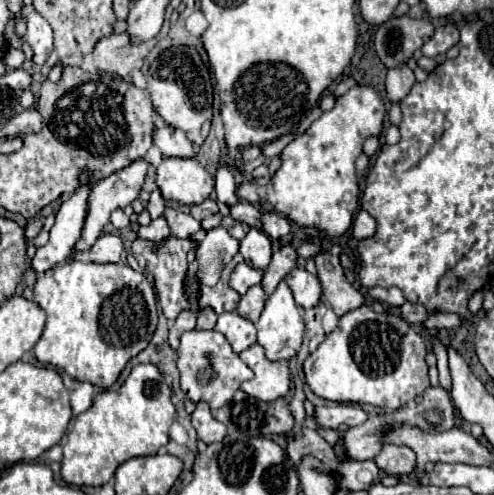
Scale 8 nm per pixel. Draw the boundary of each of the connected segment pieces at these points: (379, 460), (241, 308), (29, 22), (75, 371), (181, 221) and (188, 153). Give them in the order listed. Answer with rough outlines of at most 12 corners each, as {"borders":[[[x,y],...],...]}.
{"borders":[[[382,445],[374,463],[388,475],[408,475],[416,455],[408,447]],[[254,285],[240,299],[238,315],[256,323],[266,295]],[[22,5],[24,41],[42,67],[52,51],[52,27],[34,7]],[[126,263],[38,275],[38,361],[112,387],[158,323]],[[166,209],[172,237],[200,231],[200,221],[188,213]],[[154,129],[154,143],[164,157],[194,157],[182,129]]]}

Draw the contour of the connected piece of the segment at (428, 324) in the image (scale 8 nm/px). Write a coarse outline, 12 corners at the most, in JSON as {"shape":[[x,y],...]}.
{"shape":[[436,313],[422,323],[425,329],[457,328],[462,324],[455,313]]}

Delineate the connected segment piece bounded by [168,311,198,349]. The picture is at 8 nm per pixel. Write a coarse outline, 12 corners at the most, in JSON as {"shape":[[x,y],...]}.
{"shape":[[182,311],[170,329],[170,347],[196,327],[196,311]]}

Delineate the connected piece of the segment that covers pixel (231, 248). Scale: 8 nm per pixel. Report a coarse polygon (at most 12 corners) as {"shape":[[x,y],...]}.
{"shape":[[224,227],[206,233],[188,275],[216,285],[238,253],[238,239]]}

